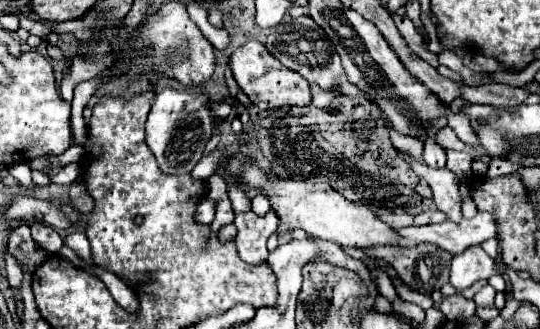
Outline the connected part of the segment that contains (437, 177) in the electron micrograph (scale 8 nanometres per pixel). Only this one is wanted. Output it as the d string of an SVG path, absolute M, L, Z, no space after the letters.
M405 156L411 168L419 178L423 178L431 190L433 190L433 200L441 212L447 214L451 222L457 222L463 218L461 214L461 204L459 204L459 190L457 190L457 176L449 172L447 168L429 168L425 162L415 162L409 156Z

